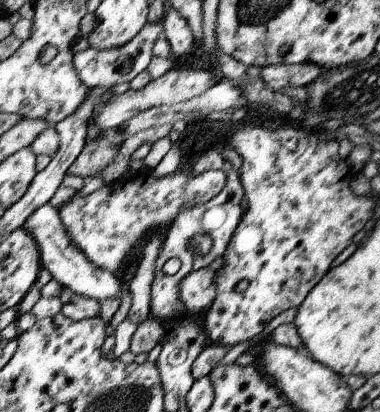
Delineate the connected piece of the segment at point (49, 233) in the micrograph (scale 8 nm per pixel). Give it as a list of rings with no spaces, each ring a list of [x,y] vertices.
[[[46,203],[40,209],[36,209],[26,219],[23,227],[36,241],[40,255],[40,268],[48,269],[50,275],[63,288],[68,287],[72,293],[84,295],[88,299],[96,299],[98,302],[102,301],[102,299],[116,299],[116,297],[120,297],[120,290],[124,287],[120,278],[112,275],[106,269],[96,267],[92,261],[86,259],[86,255],[76,247],[76,243],[72,243],[72,239],[70,239],[70,235],[68,235],[68,231],[66,231],[60,219],[60,214],[56,206]]]

